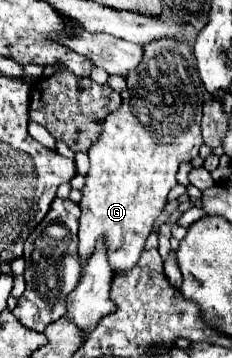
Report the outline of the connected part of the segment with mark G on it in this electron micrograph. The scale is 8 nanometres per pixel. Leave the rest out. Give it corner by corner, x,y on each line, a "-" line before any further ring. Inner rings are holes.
152,41
144,45
142,65
134,73
130,73
128,89
122,93
122,107
116,113
110,113
104,121
104,131
98,143
88,149
90,171
86,173
86,185
82,187
80,199
80,229
78,229
78,255
80,265
86,267
88,259
94,253
94,247
100,239
104,239
108,263
112,273
130,271
140,259
146,237
152,231
154,221
160,217
166,197
172,187
178,185
176,173
182,161
198,157
198,149
204,143
200,135
200,119
204,101
210,101
212,95
204,89
202,79
198,77
198,69
194,65
194,55
188,43
184,41

